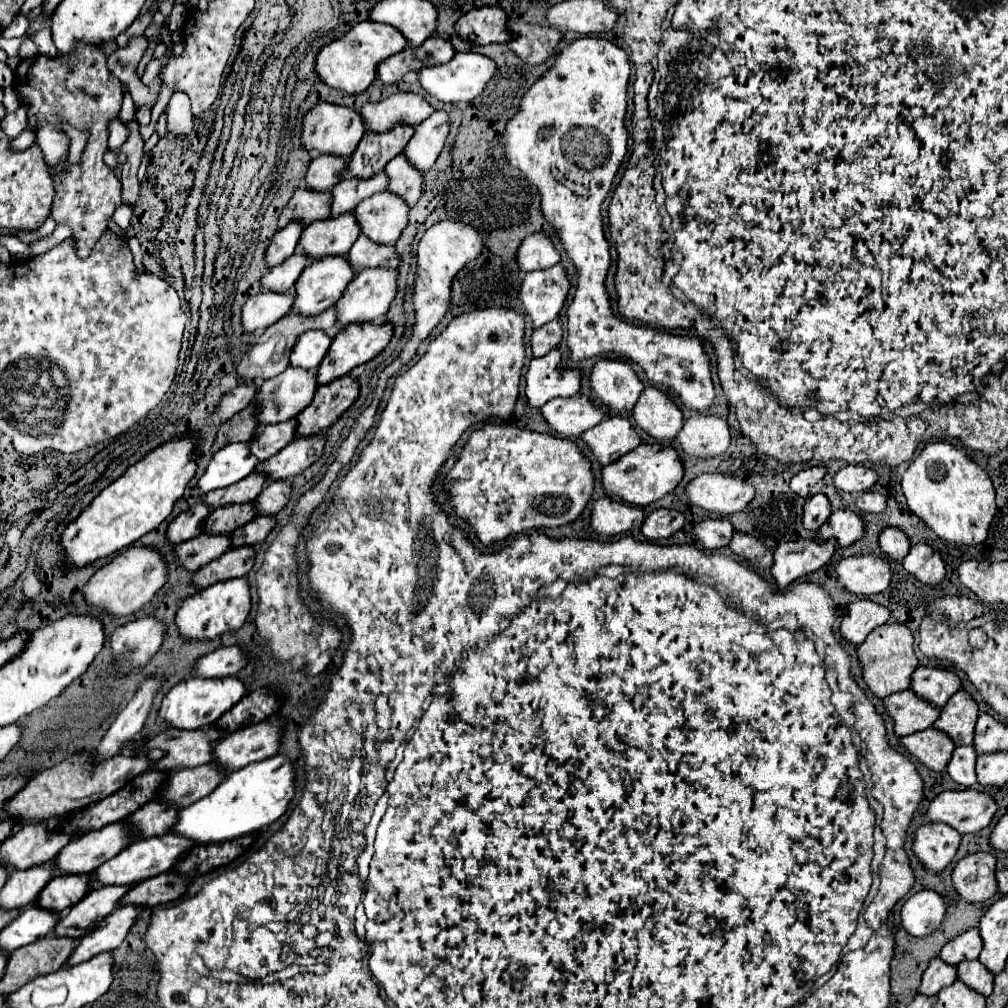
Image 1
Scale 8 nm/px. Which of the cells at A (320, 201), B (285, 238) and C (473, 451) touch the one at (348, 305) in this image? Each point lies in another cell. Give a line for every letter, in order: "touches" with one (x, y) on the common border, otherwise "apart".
A: apart
B: apart
C: apart

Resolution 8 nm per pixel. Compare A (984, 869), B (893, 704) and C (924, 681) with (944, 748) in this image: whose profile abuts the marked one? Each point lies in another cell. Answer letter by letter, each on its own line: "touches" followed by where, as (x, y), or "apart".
A: apart
B: touches (917, 731)
C: apart

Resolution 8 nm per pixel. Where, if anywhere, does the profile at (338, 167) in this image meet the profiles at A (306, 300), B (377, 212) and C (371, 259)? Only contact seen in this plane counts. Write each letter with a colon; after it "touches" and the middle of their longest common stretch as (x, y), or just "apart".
A: apart
B: apart
C: apart

